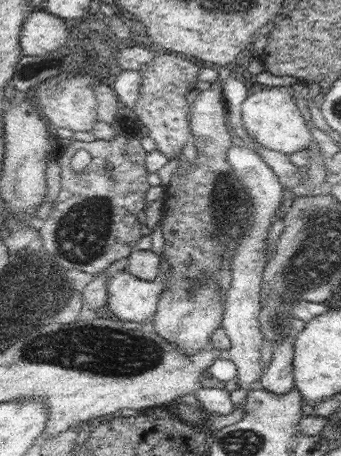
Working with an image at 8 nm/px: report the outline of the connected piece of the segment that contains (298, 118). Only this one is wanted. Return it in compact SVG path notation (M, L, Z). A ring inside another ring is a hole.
M291 86L268 87L257 93L248 94L241 104L242 124L248 135L265 148L289 156L306 149L313 140L309 130L310 125L304 120L292 90Z

